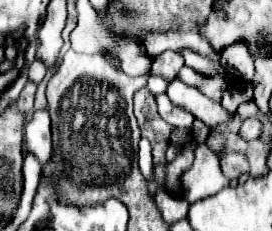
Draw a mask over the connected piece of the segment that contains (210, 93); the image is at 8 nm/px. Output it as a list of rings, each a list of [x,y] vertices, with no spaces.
[[[184,66],[177,76],[187,85],[197,88],[202,94],[214,101],[221,101],[223,93],[228,88],[221,77],[206,77]]]

